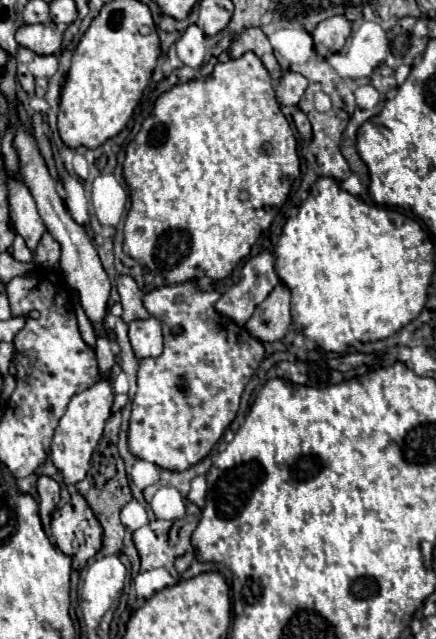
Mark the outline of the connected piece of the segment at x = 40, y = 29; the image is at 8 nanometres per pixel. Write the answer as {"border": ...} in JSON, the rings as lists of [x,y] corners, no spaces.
{"border":[[[52,21],[22,25],[16,31],[16,41],[20,47],[26,47],[38,55],[54,55],[62,45],[62,31]]]}

